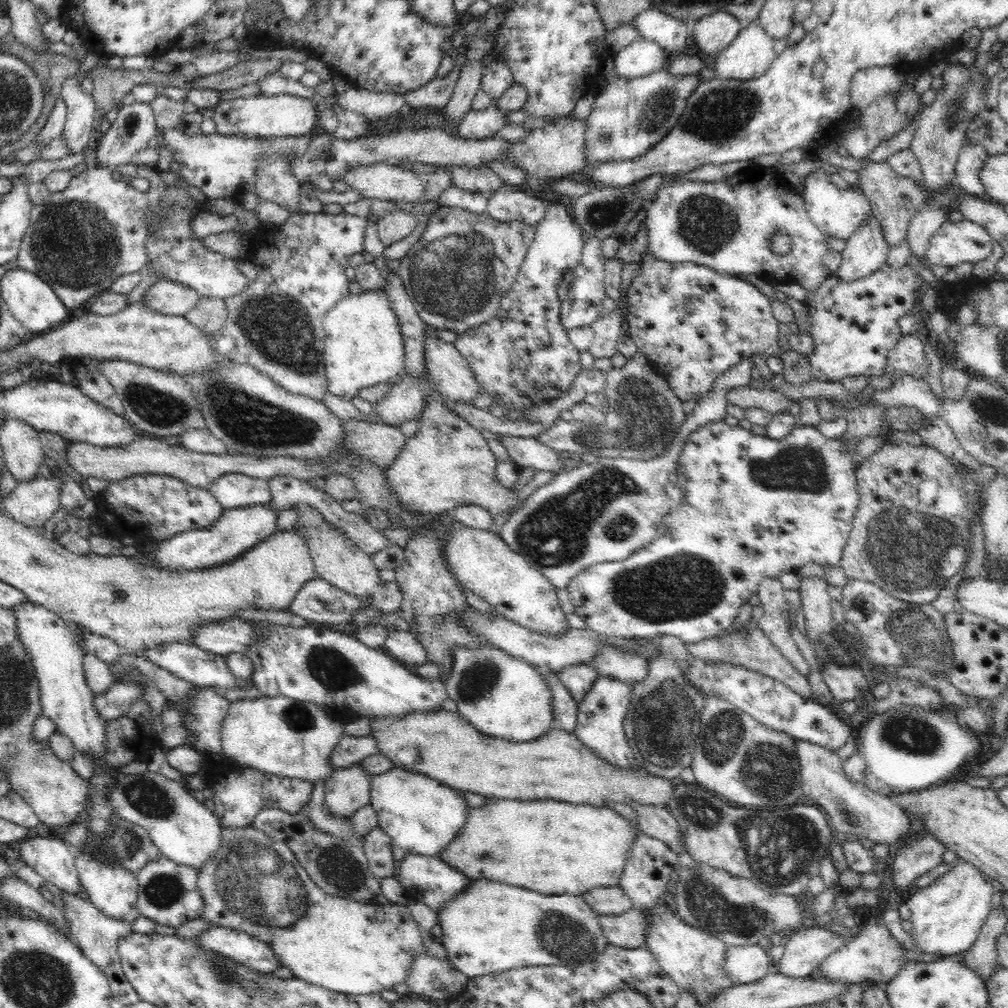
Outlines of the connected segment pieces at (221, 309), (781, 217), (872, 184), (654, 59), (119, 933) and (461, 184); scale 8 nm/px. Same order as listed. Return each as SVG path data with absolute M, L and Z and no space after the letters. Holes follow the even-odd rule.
M200 297L196 306L183 315L190 324L210 334L224 324L227 310L221 298Z
M749 163L746 168L734 174L734 176L715 181L690 181L688 179L672 181L670 178L664 178L658 187L655 197L645 206L645 219L643 222L647 228L648 246L646 250L650 251L659 260L666 260L672 263L692 262L706 266L721 275L756 274L760 280L764 280L772 285L790 284L790 282L794 282L804 287L806 292L815 291L819 287L819 282L828 275L831 275L830 271L821 263L823 256L830 251L826 246L826 235L809 219L802 196L798 194L794 186L786 183L784 175L775 166L760 168L754 163ZM778 229L786 232L792 241L790 251L781 255L776 255L770 249L770 237Z
M868 158L857 173L859 188L869 200L872 216L876 217L876 220L882 225L888 248L906 240L907 228L912 215L917 213L925 203L925 192L922 186L916 180L896 173L890 167L888 160L874 162Z
M641 37L612 56L615 61L614 74L628 78L646 76L651 72L662 70L669 60L667 52L656 42Z
M64 893L59 902L61 902L61 911L68 925L69 936L78 940L79 948L84 956L94 963L98 969L101 969L107 977L115 1005L128 1007L137 1004L140 1001L139 995L126 979L119 956L119 941L124 936L130 936L133 932L130 923L114 920L102 914L84 893L81 895L80 893Z
M486 165L477 167L453 166L450 175L451 185L474 194L490 198L504 180Z

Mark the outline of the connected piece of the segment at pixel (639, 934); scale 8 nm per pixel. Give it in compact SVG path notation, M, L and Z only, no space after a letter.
M632 906L630 910L619 915L597 917L608 943L628 949L646 946L647 920L644 910Z

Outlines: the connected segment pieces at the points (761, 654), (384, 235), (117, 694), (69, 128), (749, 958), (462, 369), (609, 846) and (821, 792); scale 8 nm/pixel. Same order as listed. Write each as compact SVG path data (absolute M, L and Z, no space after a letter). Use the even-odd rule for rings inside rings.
M759 606L753 607L753 617L750 618L744 626L721 637L707 638L700 642L686 643L686 649L689 654L694 655L702 661L722 661L730 664L740 665L744 668L765 674L774 680L783 682L788 688L791 688L796 694L804 698L813 698L812 687L808 683L807 676L800 674L787 658L772 644L772 641L760 630L757 622L764 615L764 608Z
M392 211L376 220L379 239L385 247L406 238L416 228L416 219L413 214L404 211Z
M116 681L106 692L96 695L93 707L102 720L112 721L126 714L130 705L143 697L137 682Z
M75 76L64 80L60 98L66 103L67 120L61 134L64 137L69 154L84 153L94 131L94 114L96 114L93 96L82 90Z
M750 944L750 946L726 945L726 956L724 956L724 959L726 959L726 963L724 963L726 975L738 985L759 982L766 977L773 964L768 950L762 949L759 944Z
M428 337L424 342L425 365L429 379L450 401L471 401L481 392L468 361L452 342Z
M486 798L486 804L482 804L480 808L470 808L466 813L465 825L460 829L460 832L448 843L448 846L439 852L439 857L447 862L456 870L465 874L470 880L476 879L490 879L496 882L504 882L504 884L512 884L512 886L519 886L527 888L528 890L543 893L544 895L572 895L578 896L582 892L586 892L594 887L599 886L616 886L624 868L624 863L629 851L630 843L633 841L637 833L638 826L635 821L630 821L623 816L620 816L615 810L606 806L590 806L590 804L564 804L558 800L496 800L496 798ZM522 860L524 866L516 866L516 862Z
M796 741L796 754L802 776L802 794L809 796L827 814L832 831L841 836L868 838L886 846L910 834L910 818L888 795L872 792L862 782L854 782L842 768L843 760L822 746Z

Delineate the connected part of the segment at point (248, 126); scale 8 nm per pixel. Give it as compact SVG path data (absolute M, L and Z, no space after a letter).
M292 93L277 95L256 95L249 98L234 98L220 101L214 106L212 120L216 123L216 134L232 136L242 134L246 137L300 137L310 135L317 126L318 102Z

